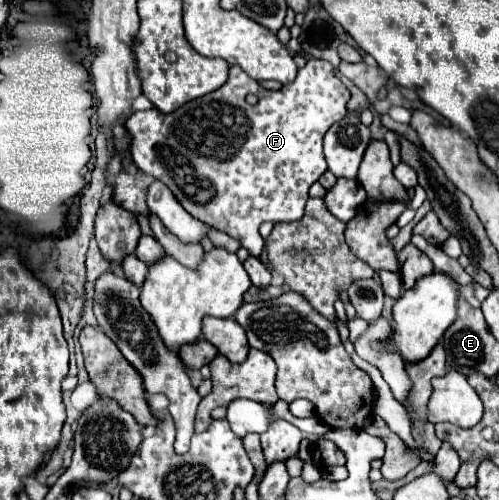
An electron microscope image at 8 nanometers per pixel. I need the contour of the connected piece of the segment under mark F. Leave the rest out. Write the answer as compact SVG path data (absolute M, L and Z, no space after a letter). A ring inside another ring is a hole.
M308 59L308 63L298 69L296 79L278 91L268 91L258 81L252 81L240 67L230 67L230 77L220 89L182 105L174 113L160 113L158 109L136 111L126 119L124 127L132 137L130 157L142 173L168 185L192 217L238 239L250 255L260 259L264 239L258 227L264 221L302 219L310 185L328 169L322 153L324 133L346 115L348 99L350 91L324 59ZM248 93L258 97L256 105L246 103Z

